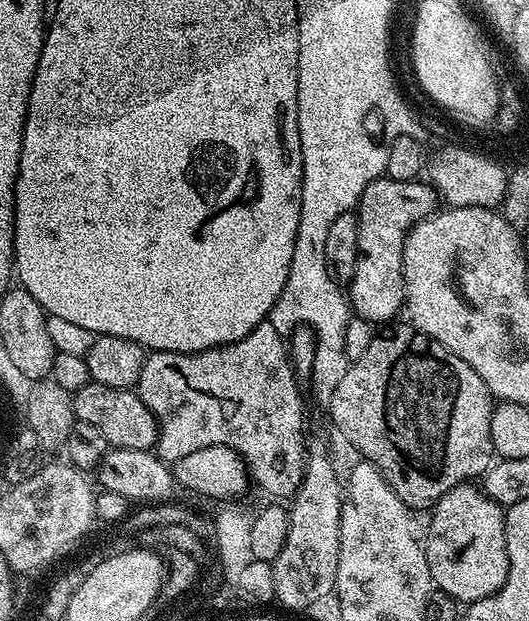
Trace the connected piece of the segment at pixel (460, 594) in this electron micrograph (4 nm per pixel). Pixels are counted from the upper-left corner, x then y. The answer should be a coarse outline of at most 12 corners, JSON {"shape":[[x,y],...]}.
{"shape":[[477,485],[435,502],[424,549],[459,604],[510,567],[503,507]]}

